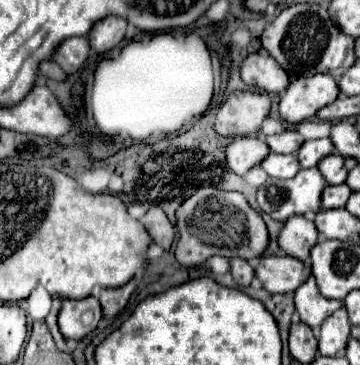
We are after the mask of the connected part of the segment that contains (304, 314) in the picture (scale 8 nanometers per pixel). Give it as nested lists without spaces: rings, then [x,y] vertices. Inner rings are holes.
[[[310,277],[302,287],[296,289],[294,293],[294,303],[296,303],[296,311],[300,315],[300,319],[312,327],[314,331],[320,329],[320,323],[324,319],[328,319],[328,315],[332,315],[336,309],[344,307],[342,301],[330,301],[324,299],[316,287],[316,281]]]

